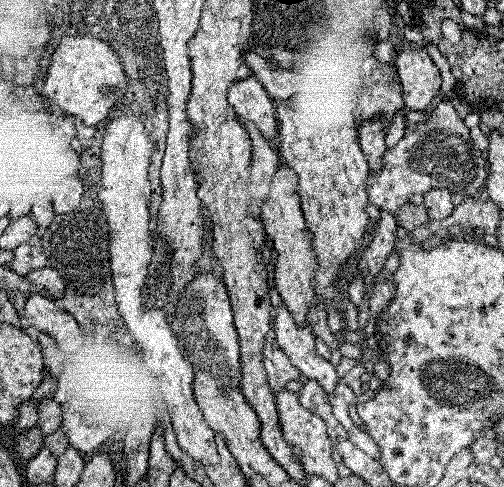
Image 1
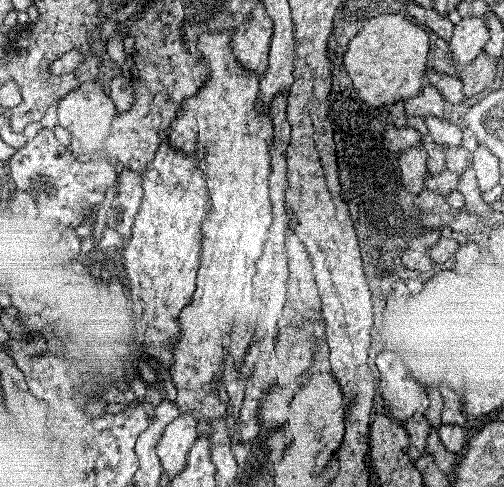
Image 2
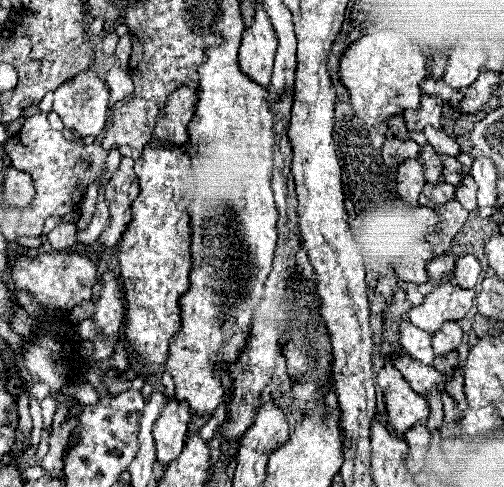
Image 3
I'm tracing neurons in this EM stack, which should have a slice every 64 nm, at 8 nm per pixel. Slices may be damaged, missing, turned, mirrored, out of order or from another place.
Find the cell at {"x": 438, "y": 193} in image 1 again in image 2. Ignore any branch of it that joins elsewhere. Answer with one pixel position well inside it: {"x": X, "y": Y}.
{"x": 70, "y": 247}

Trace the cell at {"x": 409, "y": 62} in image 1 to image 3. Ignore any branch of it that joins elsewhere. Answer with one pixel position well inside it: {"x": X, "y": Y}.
{"x": 83, "y": 103}

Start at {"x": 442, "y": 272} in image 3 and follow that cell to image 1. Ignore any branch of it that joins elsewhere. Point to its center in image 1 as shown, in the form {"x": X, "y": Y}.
{"x": 29, "y": 257}

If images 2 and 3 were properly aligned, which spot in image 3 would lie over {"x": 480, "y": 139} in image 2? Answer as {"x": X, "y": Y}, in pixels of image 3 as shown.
{"x": 484, "y": 155}

